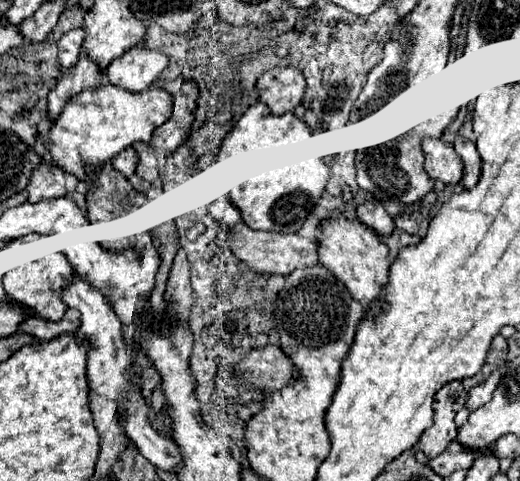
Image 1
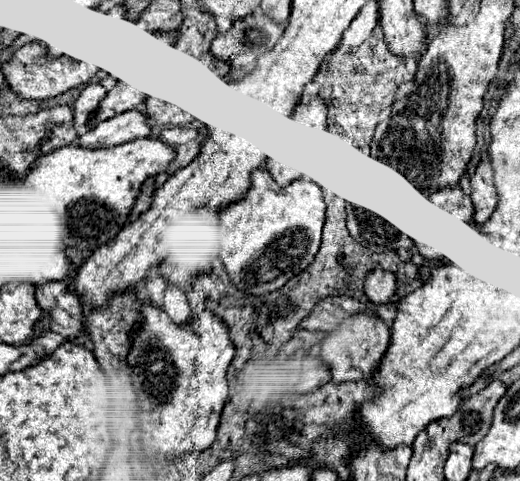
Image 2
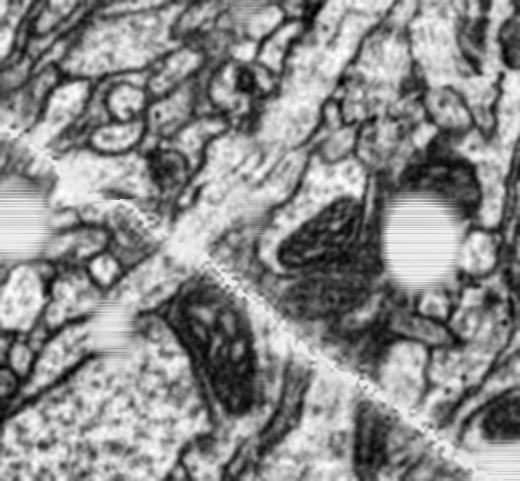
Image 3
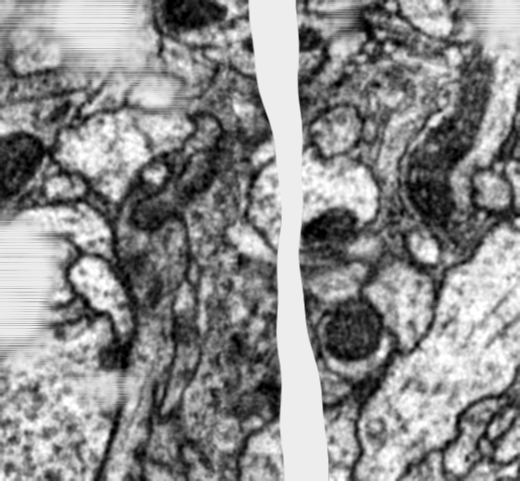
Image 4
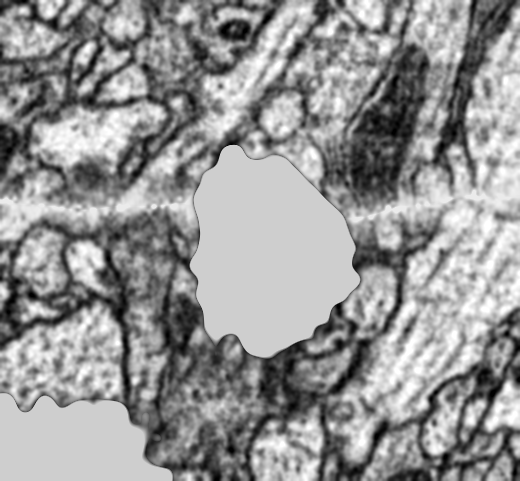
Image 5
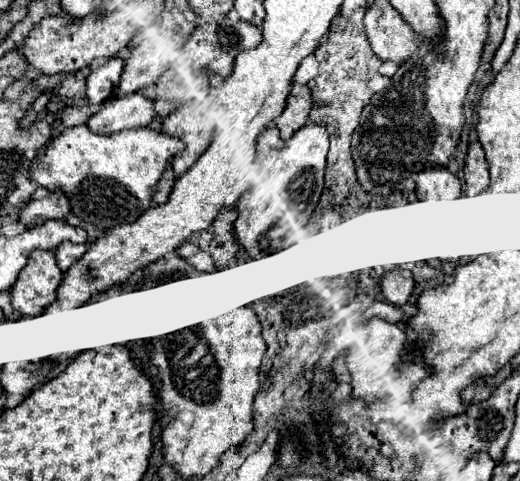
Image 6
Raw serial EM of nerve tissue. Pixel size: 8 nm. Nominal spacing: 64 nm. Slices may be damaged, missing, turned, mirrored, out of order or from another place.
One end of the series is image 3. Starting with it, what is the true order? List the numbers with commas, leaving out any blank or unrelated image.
3, 6, 2, 5, 4, 1

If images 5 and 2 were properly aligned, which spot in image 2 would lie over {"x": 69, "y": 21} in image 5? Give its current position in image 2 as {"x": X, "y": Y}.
{"x": 71, "y": 64}

